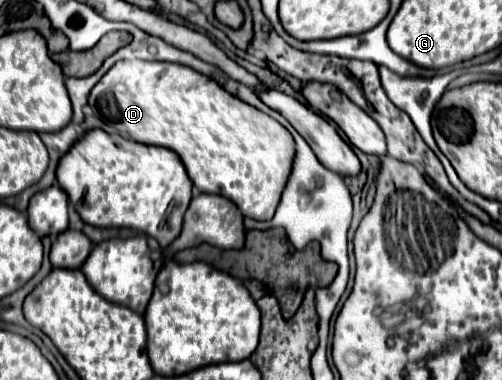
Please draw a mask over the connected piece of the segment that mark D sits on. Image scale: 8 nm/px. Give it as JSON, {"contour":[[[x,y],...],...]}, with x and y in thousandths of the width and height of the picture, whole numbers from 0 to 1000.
{"contour":[[[237,158],[181,237],[177,279],[241,358],[353,400],[400,505],[456,521],[484,568],[544,574],[580,458],[588,368],[552,316],[460,253],[416,200],[365,168]]]}

